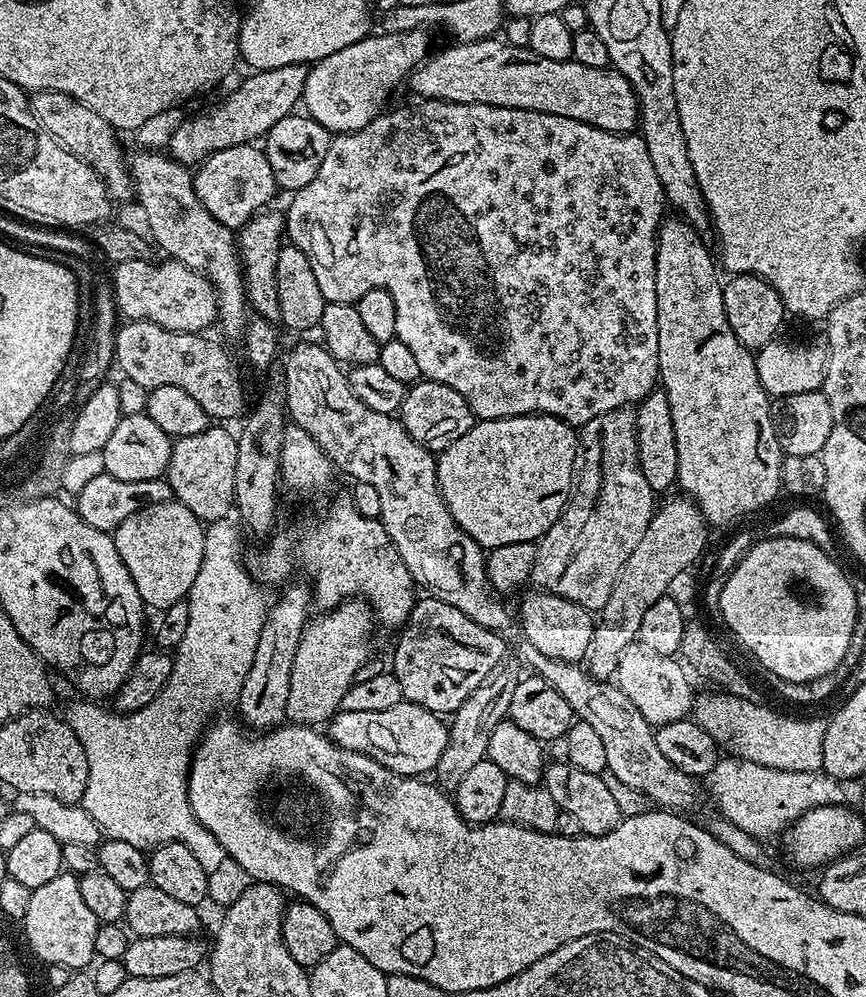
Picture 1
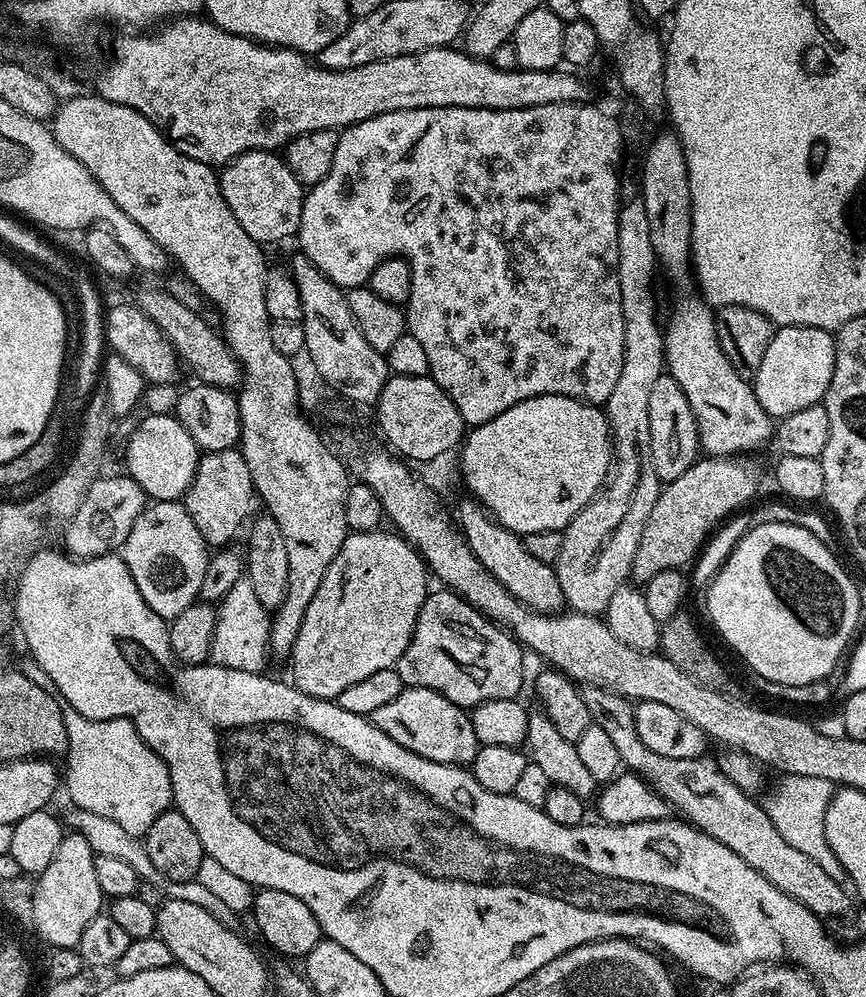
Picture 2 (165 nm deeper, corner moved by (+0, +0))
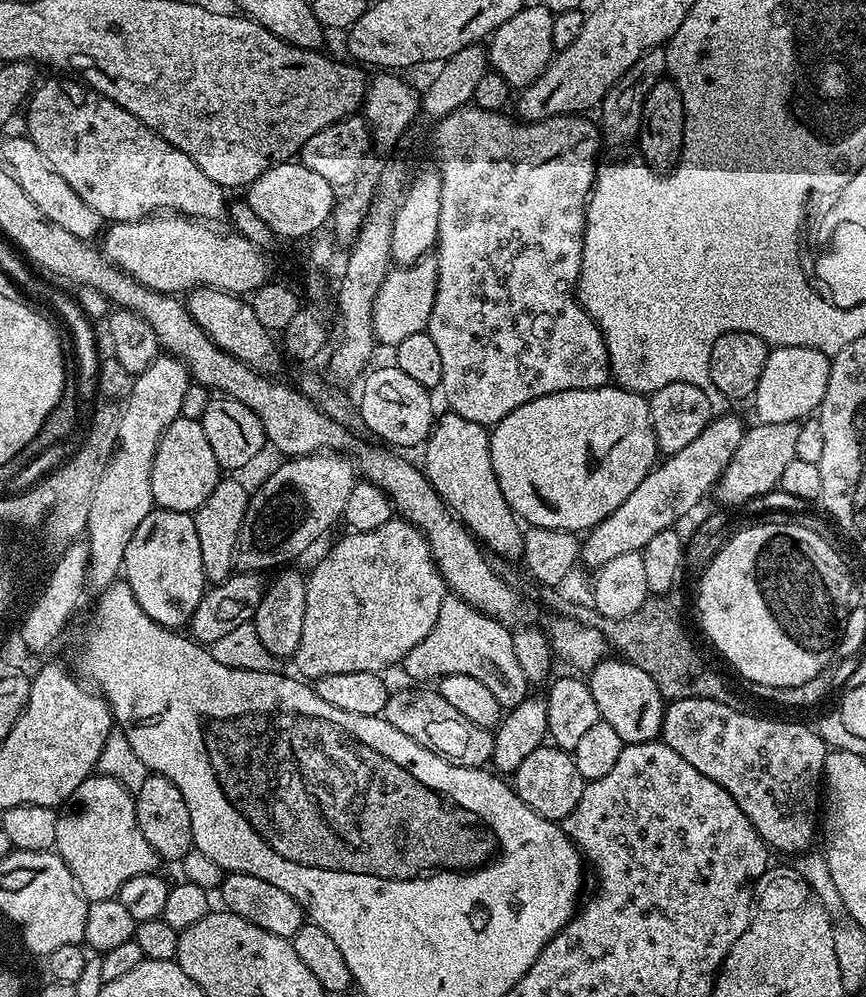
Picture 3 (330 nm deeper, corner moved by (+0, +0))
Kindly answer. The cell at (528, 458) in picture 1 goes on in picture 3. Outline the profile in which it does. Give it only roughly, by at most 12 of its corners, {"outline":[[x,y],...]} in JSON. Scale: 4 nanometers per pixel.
{"outline":[[546,394],[490,428],[517,517],[587,533],[657,460],[648,400]]}

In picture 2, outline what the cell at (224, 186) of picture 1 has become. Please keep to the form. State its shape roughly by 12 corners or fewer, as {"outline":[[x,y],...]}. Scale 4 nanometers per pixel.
{"outline":[[275,151],[247,152],[218,179],[257,244],[299,233],[306,188]]}

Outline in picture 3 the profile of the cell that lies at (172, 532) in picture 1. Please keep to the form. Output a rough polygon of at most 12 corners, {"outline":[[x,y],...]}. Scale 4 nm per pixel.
{"outline":[[153,507],[123,579],[180,630],[206,591],[195,515]]}

